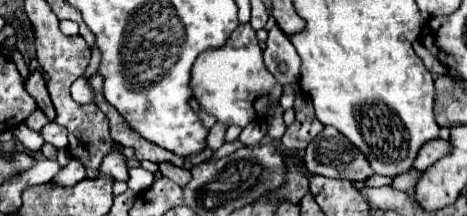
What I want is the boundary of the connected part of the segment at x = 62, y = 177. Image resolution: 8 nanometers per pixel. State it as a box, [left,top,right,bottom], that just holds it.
[52,160,86,186]

